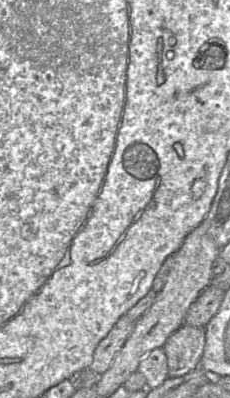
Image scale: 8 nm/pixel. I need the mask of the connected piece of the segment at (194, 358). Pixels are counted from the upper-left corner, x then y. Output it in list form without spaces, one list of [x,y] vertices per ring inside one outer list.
[[[182,325],[162,347],[167,358],[168,376],[181,377],[200,362],[205,345],[205,328]]]

